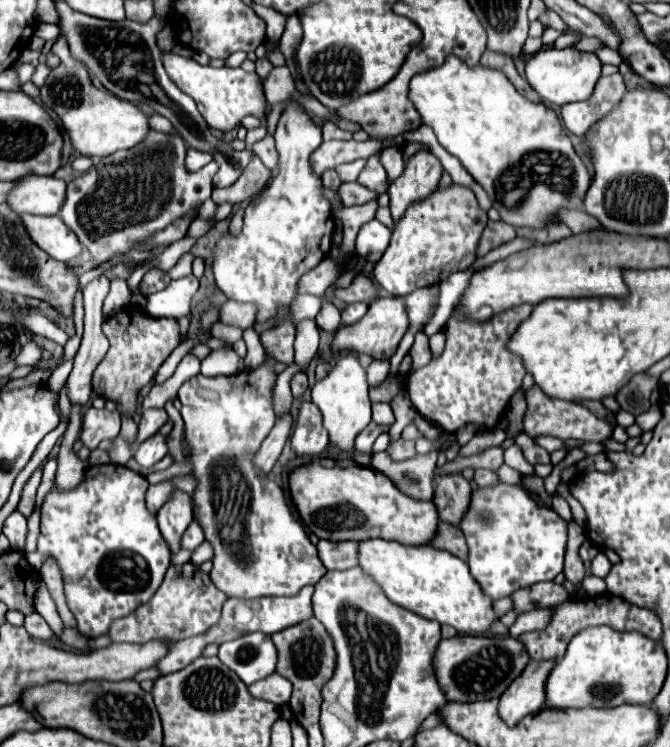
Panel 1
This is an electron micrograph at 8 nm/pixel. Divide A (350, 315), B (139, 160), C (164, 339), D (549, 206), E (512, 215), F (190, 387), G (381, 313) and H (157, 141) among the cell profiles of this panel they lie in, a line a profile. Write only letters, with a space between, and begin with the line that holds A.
A
B H
C
D E
F
G

